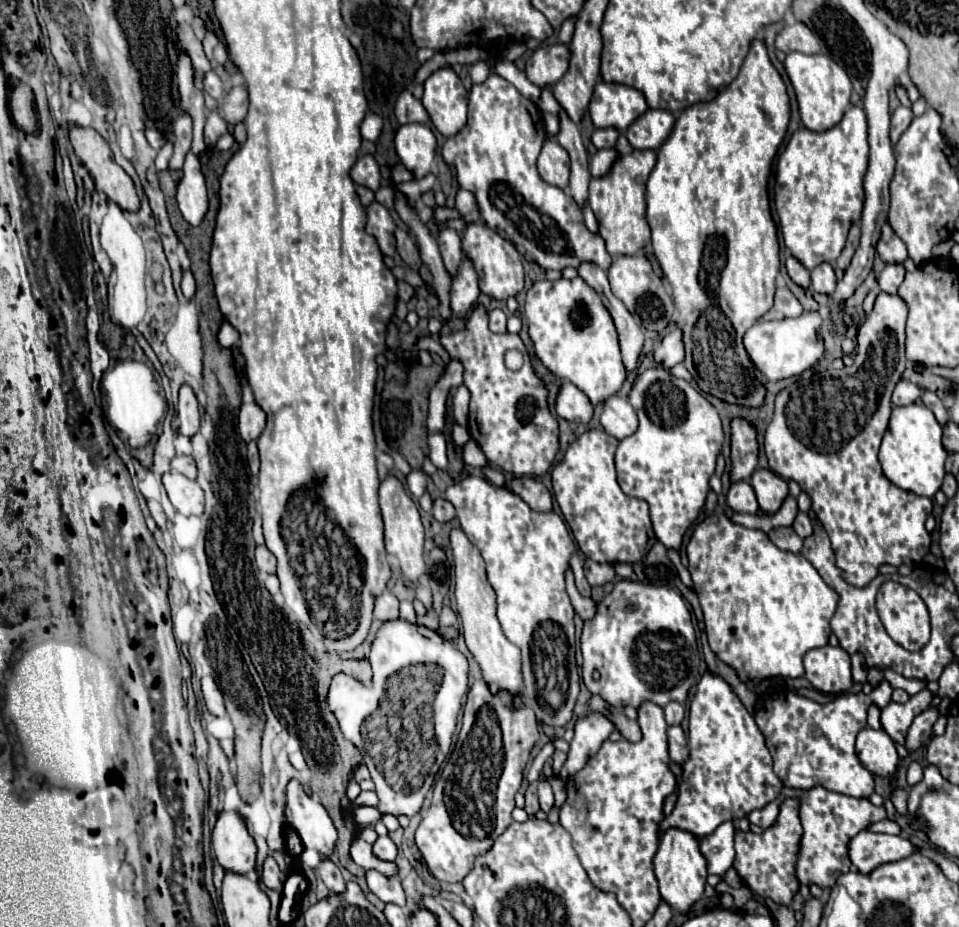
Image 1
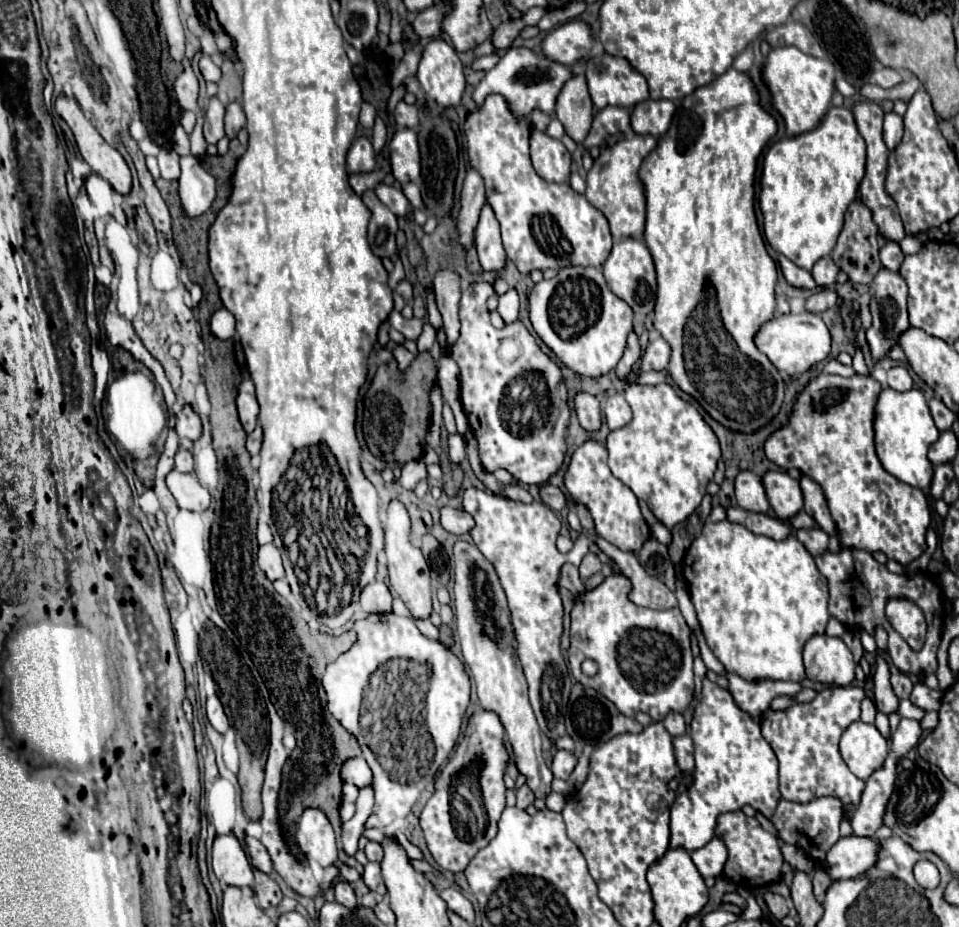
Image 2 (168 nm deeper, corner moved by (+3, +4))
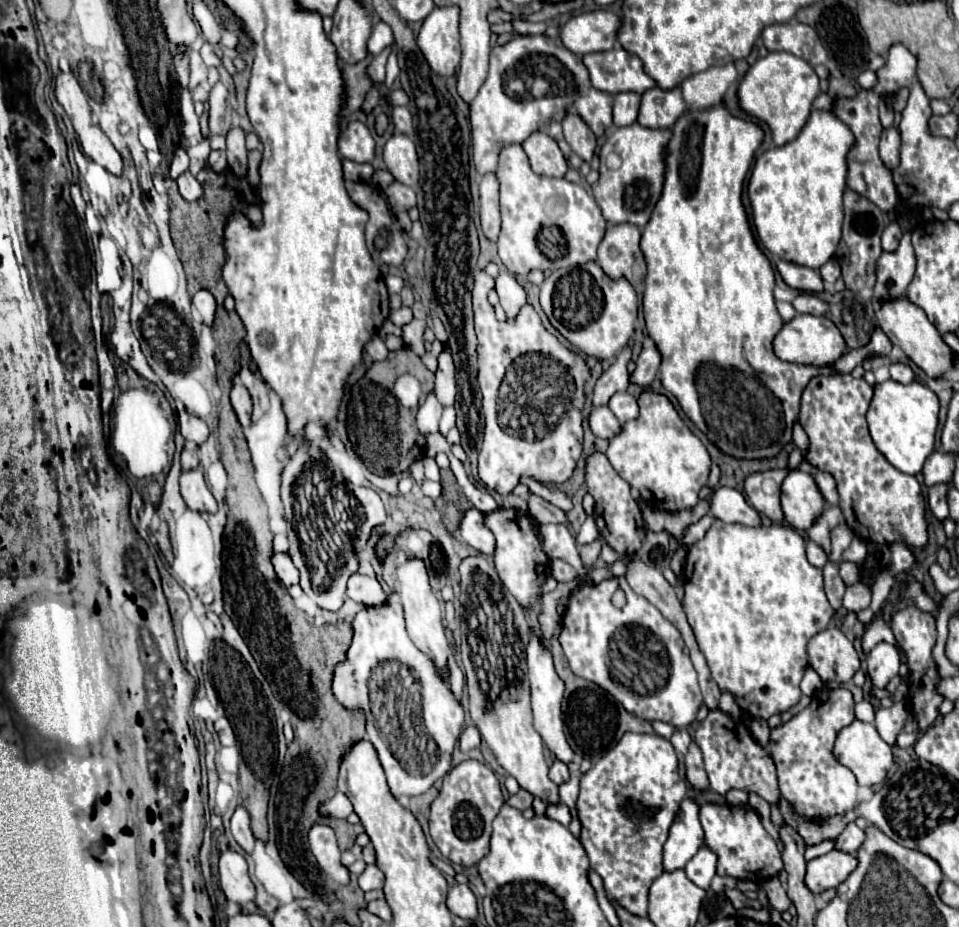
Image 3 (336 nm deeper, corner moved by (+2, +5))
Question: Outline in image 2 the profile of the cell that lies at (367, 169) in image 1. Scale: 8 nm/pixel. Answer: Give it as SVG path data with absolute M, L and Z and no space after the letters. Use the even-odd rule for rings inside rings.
M359 137L351 143L347 153L347 169L349 173L371 173L375 171L375 153L371 141L367 137Z

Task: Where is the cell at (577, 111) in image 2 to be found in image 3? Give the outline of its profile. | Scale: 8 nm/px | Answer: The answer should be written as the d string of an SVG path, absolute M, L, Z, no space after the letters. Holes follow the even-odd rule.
M566 116L562 126L564 126L564 138L570 144L572 152L576 152L584 162L590 164L596 150L596 136L590 134L590 128L578 116Z

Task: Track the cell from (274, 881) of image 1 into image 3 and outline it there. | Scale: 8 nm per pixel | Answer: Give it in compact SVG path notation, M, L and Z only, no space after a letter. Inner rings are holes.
M238 806L238 808L234 810L234 814L232 814L232 818L230 818L230 830L232 830L234 840L236 840L246 852L252 852L256 838L254 838L252 830L250 830L250 816L248 816L248 812L246 812L242 806Z

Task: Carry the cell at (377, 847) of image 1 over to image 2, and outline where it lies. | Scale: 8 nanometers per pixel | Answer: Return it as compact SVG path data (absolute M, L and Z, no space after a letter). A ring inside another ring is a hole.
M369 841L365 847L365 855L369 861L381 861L383 859L383 845L377 841Z

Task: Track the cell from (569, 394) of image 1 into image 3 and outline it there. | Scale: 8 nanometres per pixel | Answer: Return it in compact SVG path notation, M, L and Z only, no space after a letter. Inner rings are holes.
M598 406L592 410L590 428L598 438L604 438L604 440L612 440L622 430L618 418L612 414L612 410L608 406Z

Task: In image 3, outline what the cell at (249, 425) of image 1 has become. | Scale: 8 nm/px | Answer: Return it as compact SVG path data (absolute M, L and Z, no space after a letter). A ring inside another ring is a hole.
M234 378L234 382L232 382L230 402L232 402L232 408L238 416L238 422L242 426L248 426L250 424L250 412L252 412L252 400L250 400L246 386L240 382L240 378Z

